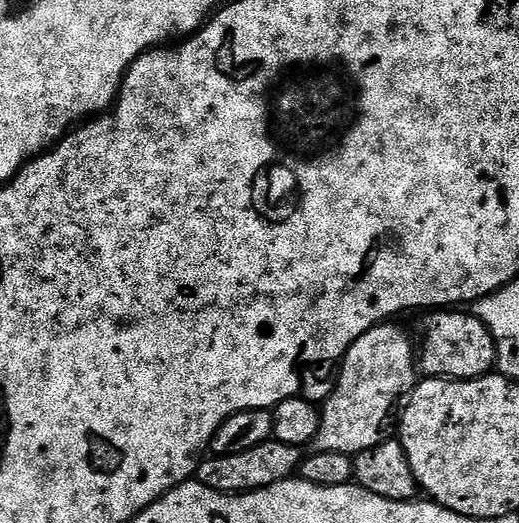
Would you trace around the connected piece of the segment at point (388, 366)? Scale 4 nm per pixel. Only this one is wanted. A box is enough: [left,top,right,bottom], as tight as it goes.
[313,322,417,457]

